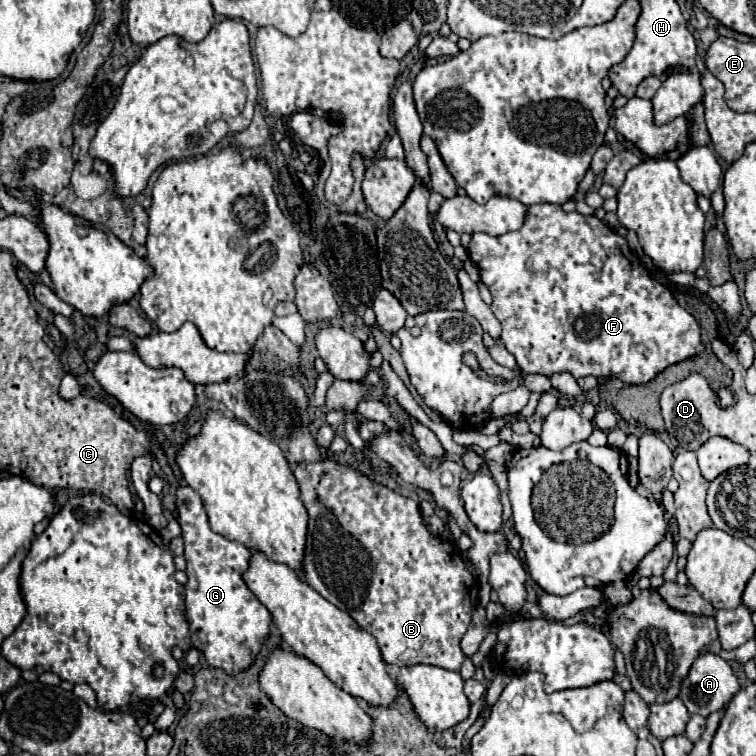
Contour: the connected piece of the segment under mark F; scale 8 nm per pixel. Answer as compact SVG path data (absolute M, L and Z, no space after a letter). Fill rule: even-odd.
M534 204L534 206L528 208L526 224L516 232L508 232L508 234L502 234L502 236L490 236L490 234L484 234L484 232L472 234L472 242L468 246L468 256L472 258L472 262L476 266L480 266L482 282L488 286L488 290L490 290L490 294L494 298L492 300L492 312L496 314L496 318L502 324L502 336L500 338L502 338L506 350L516 358L516 362L518 362L518 366L522 368L524 374L552 376L552 374L560 374L560 372L570 372L574 378L582 378L582 376L596 376L596 378L616 376L616 378L620 378L622 382L628 382L628 384L646 384L656 374L660 374L664 368L668 368L670 364L676 364L680 360L686 360L686 358L696 356L698 352L702 352L700 328L698 328L694 316L688 314L674 300L674 296L670 294L670 290L666 286L662 286L650 275L640 260L631 252L626 238L616 234L614 230L610 230L596 216L582 216L578 212L564 212L562 206L558 206L558 204ZM624 346L634 346L634 350L624 352L620 356L620 350Z

